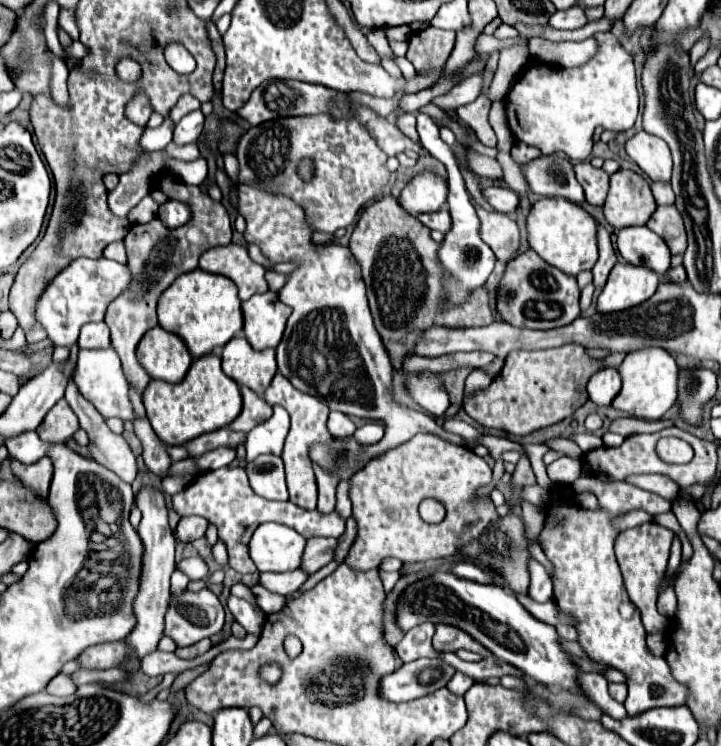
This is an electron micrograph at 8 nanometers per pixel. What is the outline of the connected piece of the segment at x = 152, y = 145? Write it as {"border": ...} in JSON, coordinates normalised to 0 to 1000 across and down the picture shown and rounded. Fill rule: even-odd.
{"border":[[[229,158],[226,169],[221,169],[218,174],[201,172],[201,180],[196,182],[196,196],[207,204],[229,201],[232,193],[237,190],[237,182],[240,182],[240,164],[234,158]]]}

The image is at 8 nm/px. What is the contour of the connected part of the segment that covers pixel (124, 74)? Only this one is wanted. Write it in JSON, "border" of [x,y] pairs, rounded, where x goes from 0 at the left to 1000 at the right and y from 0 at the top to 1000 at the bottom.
{"border":[[[179,78],[168,80],[162,88],[165,88],[165,91],[162,91],[165,105],[171,105],[171,107],[176,107],[176,110],[190,107],[190,105],[193,105],[193,99],[196,99],[193,86],[190,86],[190,83],[184,83],[184,80],[179,80]]]}

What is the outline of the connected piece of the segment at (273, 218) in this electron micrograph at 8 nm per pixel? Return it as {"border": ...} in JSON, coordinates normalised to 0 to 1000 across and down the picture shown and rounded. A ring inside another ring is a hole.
{"border":[[[331,247],[329,249],[329,282],[343,295],[343,306],[337,311],[343,324],[356,327],[376,351],[412,351],[415,354],[415,359],[401,367],[398,381],[387,389],[390,405],[395,405],[406,416],[401,429],[398,429],[393,456],[384,464],[387,499],[395,507],[401,507],[401,512],[406,512],[406,517],[412,523],[420,523],[420,525],[442,534],[459,550],[470,550],[470,552],[492,550],[492,552],[498,552],[498,558],[515,558],[517,563],[534,566],[537,579],[528,587],[528,592],[517,595],[517,598],[498,601],[495,627],[503,627],[515,614],[537,606],[540,601],[548,601],[548,598],[564,592],[564,587],[573,587],[581,579],[601,579],[601,582],[609,582],[612,587],[620,587],[628,595],[642,595],[639,584],[617,579],[603,566],[601,558],[595,558],[589,552],[576,552],[570,547],[562,547],[542,534],[545,491],[542,491],[542,483],[540,483],[540,477],[537,477],[537,472],[528,461],[528,453],[526,453],[520,437],[517,437],[517,426],[515,426],[515,418],[512,418],[509,397],[506,397],[506,381],[503,381],[503,373],[501,373],[501,359],[498,359],[495,349],[490,346],[487,335],[476,332],[470,327],[456,327],[451,332],[437,332],[437,327],[431,324],[431,311],[434,308],[423,300],[420,282],[395,263],[370,260],[370,257],[362,257],[362,255],[351,252],[351,249]]]}

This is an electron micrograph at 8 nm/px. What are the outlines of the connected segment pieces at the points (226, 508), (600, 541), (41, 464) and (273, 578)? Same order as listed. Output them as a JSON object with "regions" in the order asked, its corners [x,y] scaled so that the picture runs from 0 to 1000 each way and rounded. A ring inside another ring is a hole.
{"regions":[[[[309,625],[304,630],[282,633],[265,646],[257,657],[240,665],[240,684],[254,692],[282,692],[287,694],[304,713],[304,724],[312,727],[318,740],[318,759],[334,769],[354,767],[354,756],[348,753],[343,729],[337,729],[337,716],[345,705],[362,702],[362,700],[387,700],[395,705],[409,708],[417,718],[434,721],[434,718],[465,718],[470,721],[479,713],[479,697],[470,694],[470,686],[462,684],[456,689],[437,684],[420,684],[409,678],[406,673],[376,673],[368,668],[359,668],[345,646],[343,646],[343,630],[337,625]]],[[[825,638],[800,643],[800,660],[822,660],[834,676],[834,684],[820,686],[800,677],[778,681],[775,694],[781,697],[781,702],[767,710],[753,710],[750,735],[770,761],[767,794],[773,810],[800,828],[803,863],[809,866],[809,871],[822,885],[850,893],[870,906],[872,930],[867,938],[867,949],[872,960],[889,957],[908,946],[953,944],[958,928],[947,917],[936,914],[925,887],[917,879],[903,877],[895,863],[895,842],[889,836],[886,818],[870,802],[864,775],[850,743],[856,710],[850,710],[847,694],[853,689],[895,684],[908,692],[931,684],[931,673],[878,649],[834,646],[831,641],[825,643]]],[[[12,611],[12,614],[15,614],[15,630],[29,646],[37,646],[49,657],[54,657],[54,662],[60,665],[68,660],[68,649],[74,641],[71,614],[57,614],[49,622],[29,622],[21,611]]],[[[406,764],[398,769],[362,769],[362,780],[370,791],[401,799],[404,794],[409,794],[423,777],[429,775],[429,769],[423,769],[423,764]]]]}

